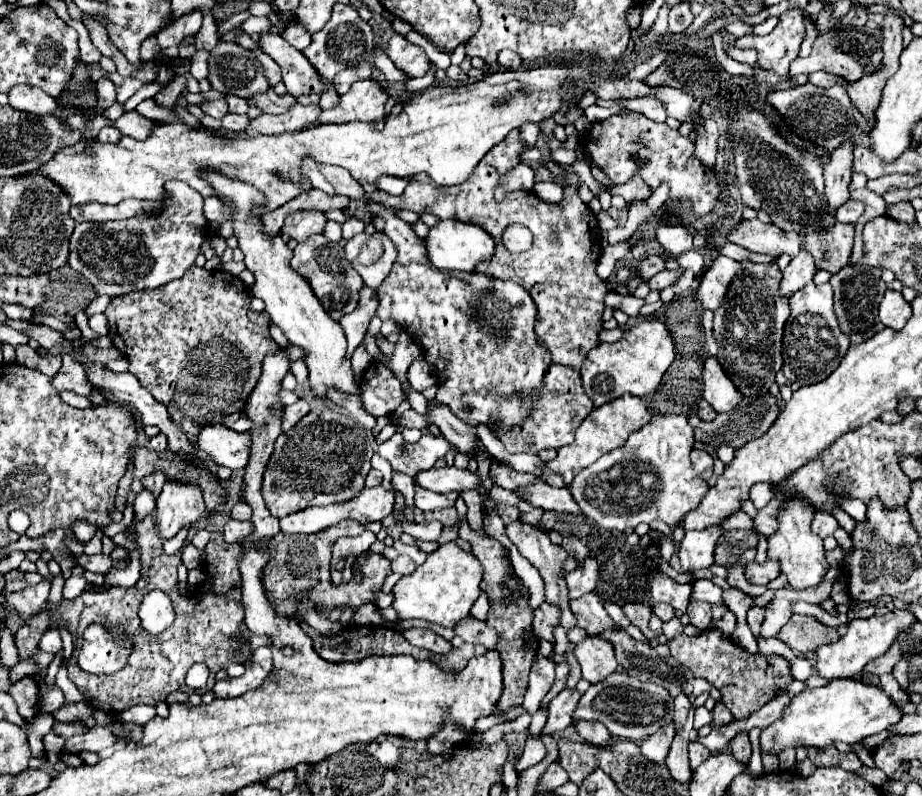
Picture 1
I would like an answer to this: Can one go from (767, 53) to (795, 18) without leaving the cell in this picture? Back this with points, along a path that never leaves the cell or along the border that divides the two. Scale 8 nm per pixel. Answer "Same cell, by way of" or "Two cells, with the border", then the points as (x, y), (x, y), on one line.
Same cell, by way of (784, 37)

